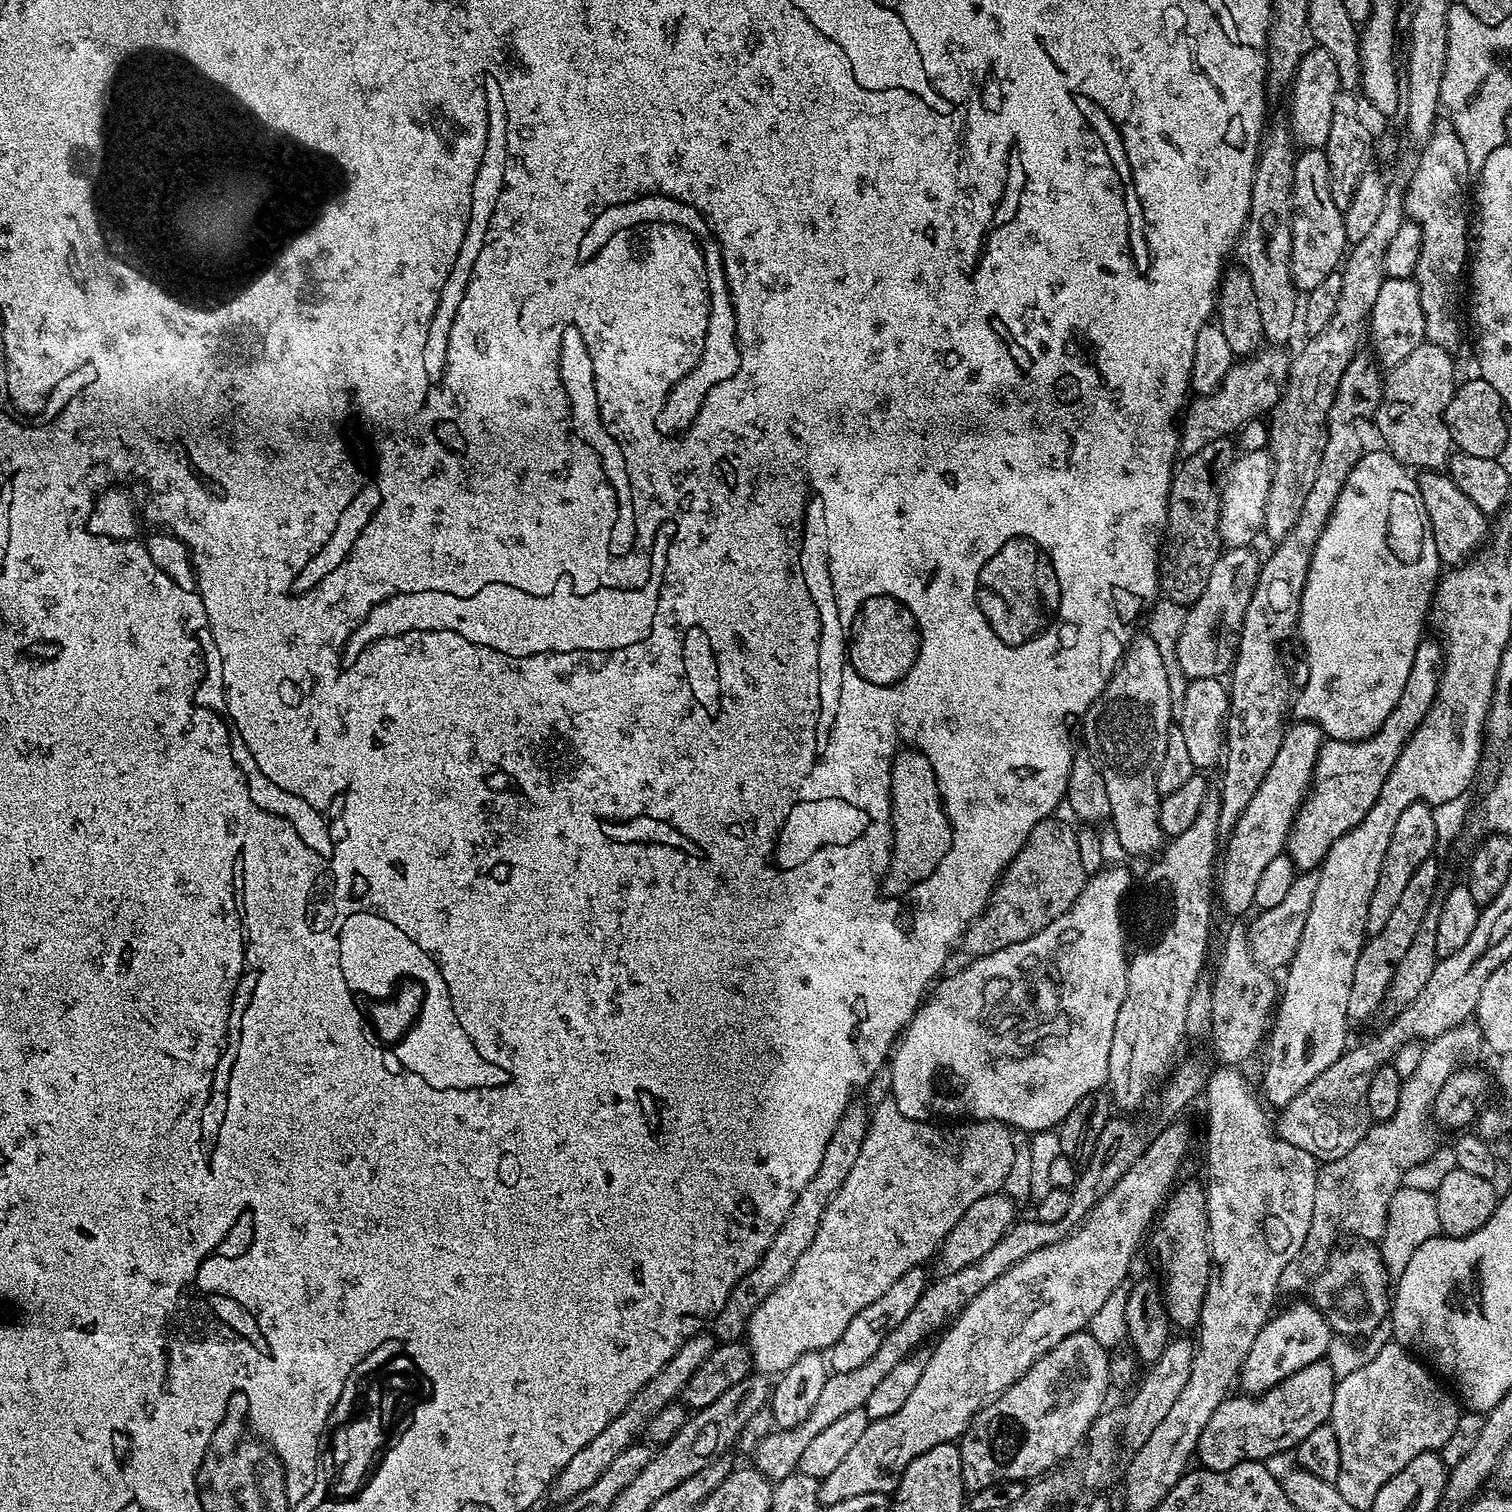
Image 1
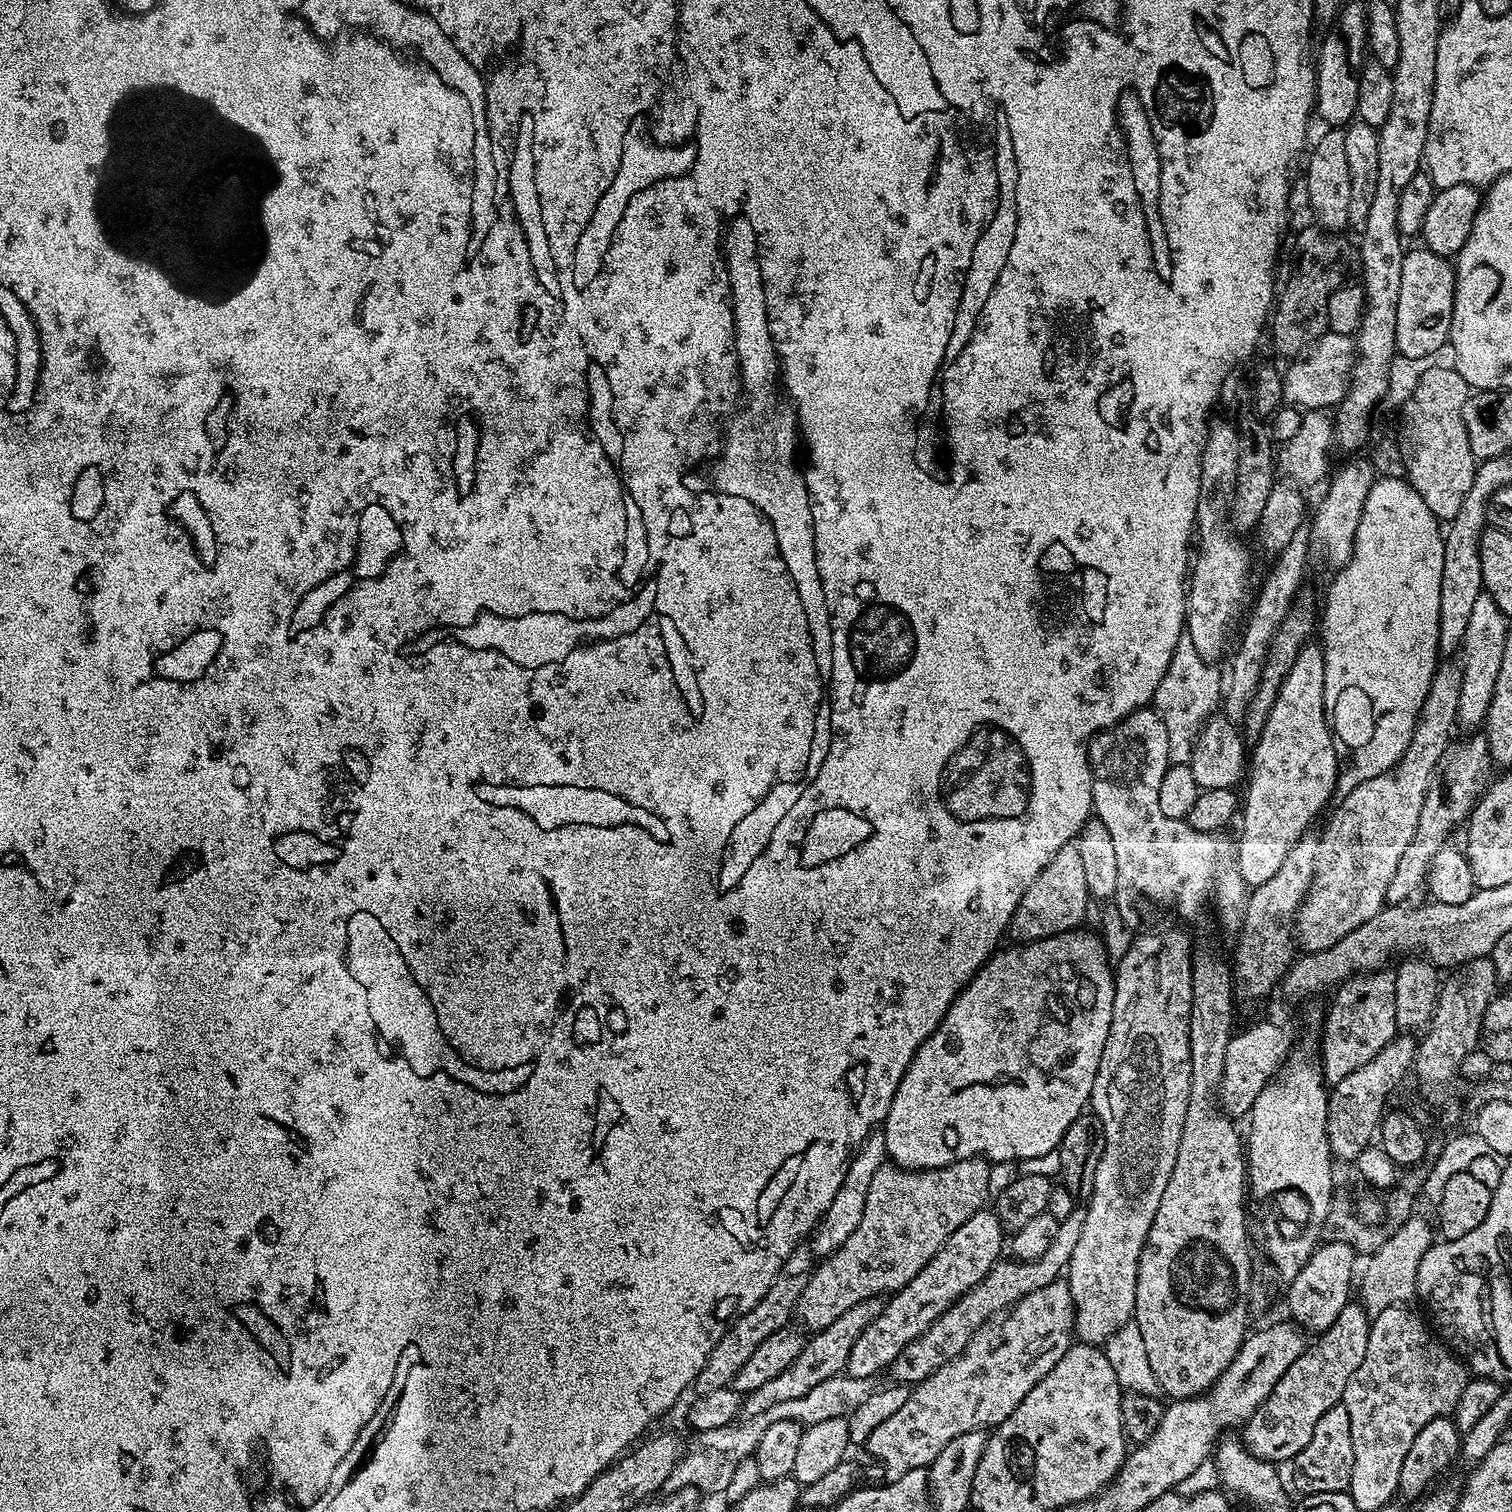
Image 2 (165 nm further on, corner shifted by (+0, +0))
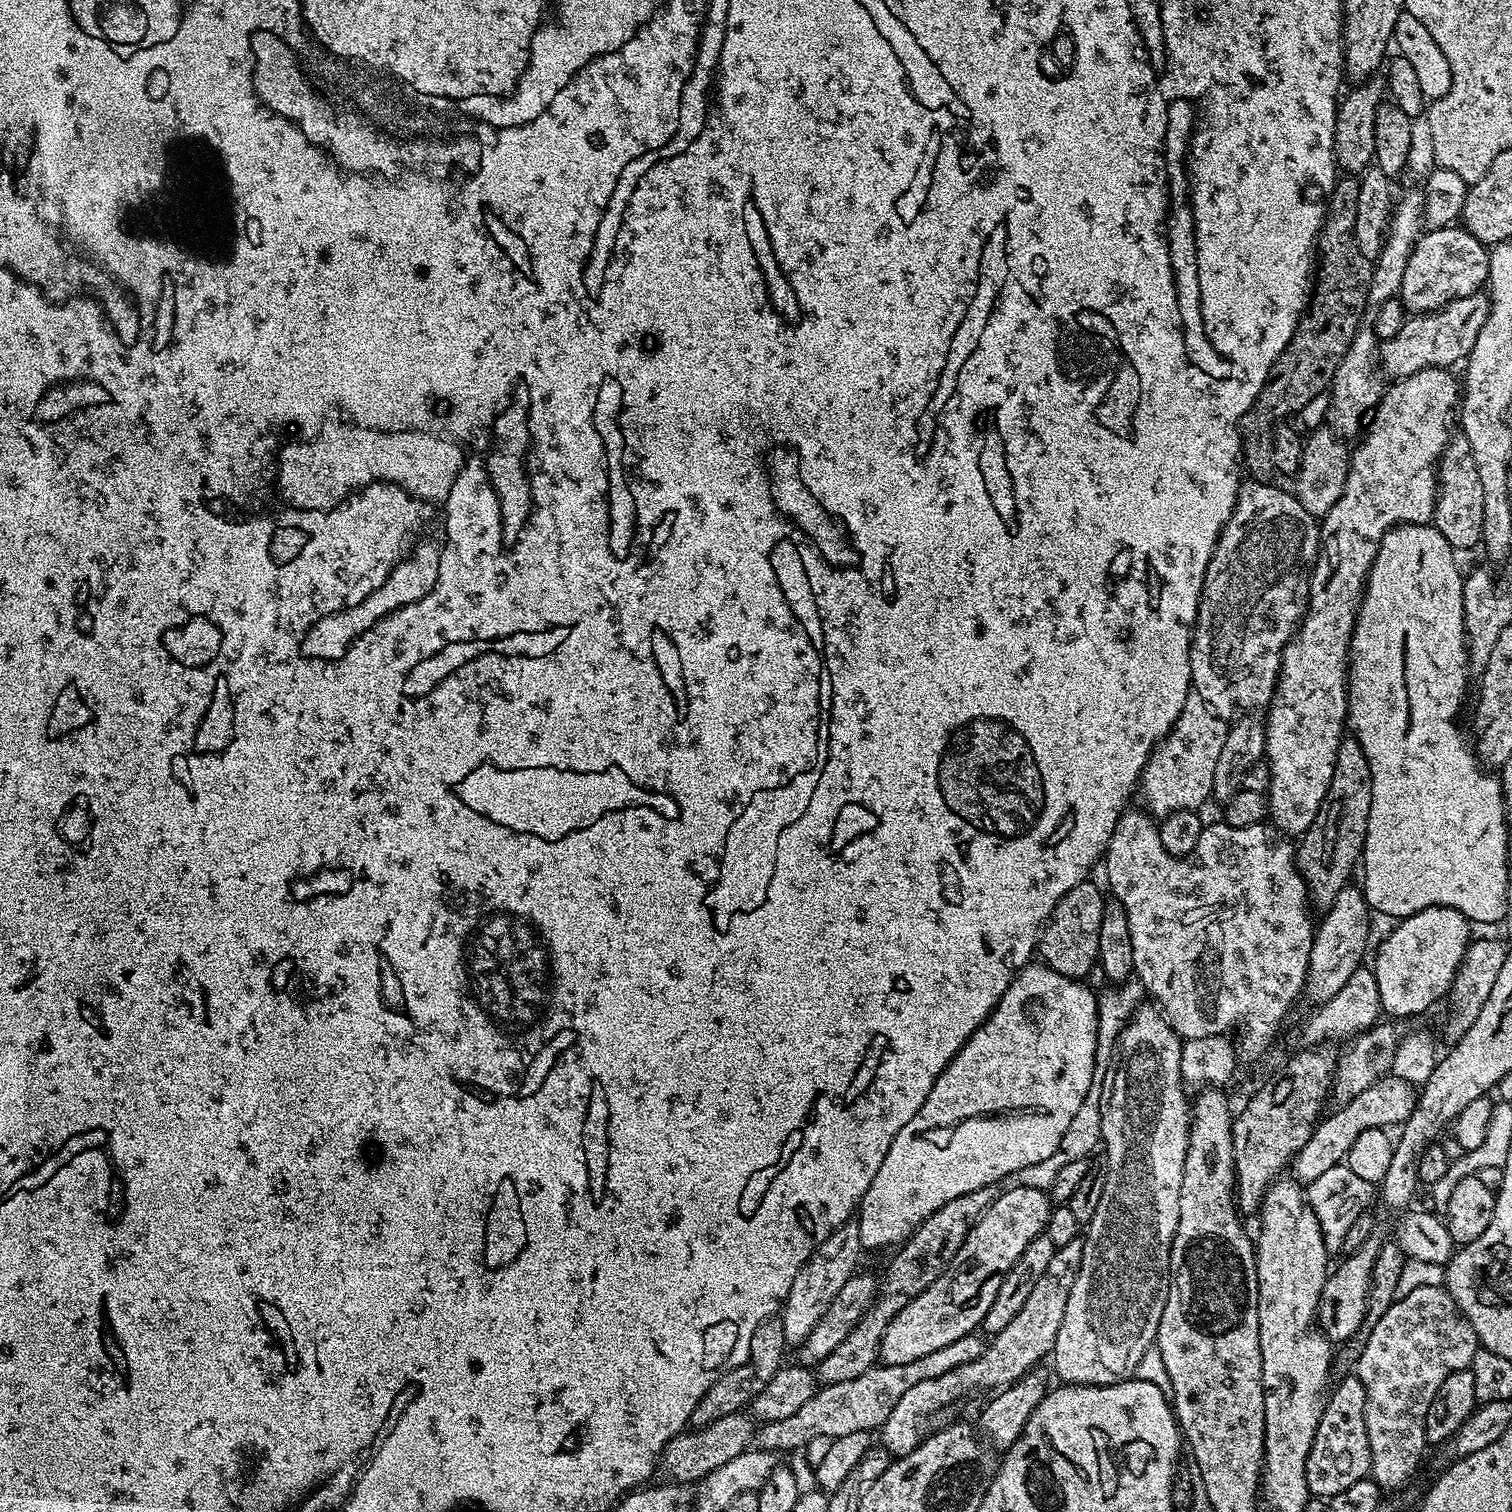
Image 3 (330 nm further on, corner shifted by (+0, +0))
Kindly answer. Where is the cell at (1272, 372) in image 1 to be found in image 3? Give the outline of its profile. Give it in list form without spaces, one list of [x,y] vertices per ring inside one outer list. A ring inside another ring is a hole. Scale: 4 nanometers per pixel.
[[[1479,291],[1466,298],[1452,300],[1437,312],[1409,315],[1402,330],[1394,334],[1394,338],[1379,345],[1378,363],[1383,375],[1388,378],[1399,378],[1418,374],[1418,370],[1423,368],[1451,369],[1452,364],[1466,361],[1483,323],[1487,320],[1488,311],[1489,297],[1483,291]]]

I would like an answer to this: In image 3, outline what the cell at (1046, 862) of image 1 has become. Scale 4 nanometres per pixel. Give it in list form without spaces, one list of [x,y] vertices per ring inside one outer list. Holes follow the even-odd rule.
[[[1091,879],[1083,880],[1056,903],[1051,918],[1040,932],[1038,941],[1039,959],[1058,974],[1068,976],[1072,980],[1083,981],[1084,975],[1091,968],[1095,969],[1100,959],[1098,926],[1102,926],[1106,896],[1092,883]]]

